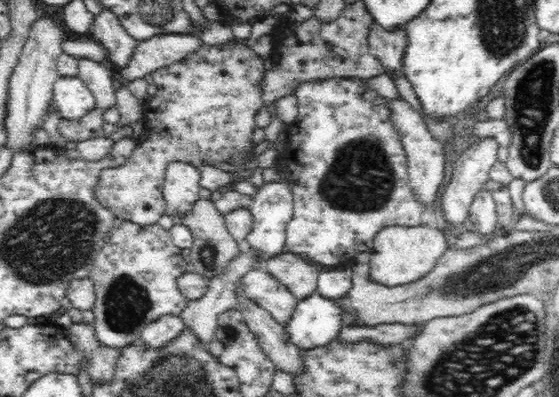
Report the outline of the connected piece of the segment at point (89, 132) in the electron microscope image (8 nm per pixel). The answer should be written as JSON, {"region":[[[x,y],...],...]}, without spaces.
{"region":[[[96,107],[91,113],[88,113],[81,119],[67,119],[62,117],[58,121],[58,133],[62,135],[64,141],[84,141],[90,138],[102,137],[102,125],[105,123],[102,120],[102,109]]]}

